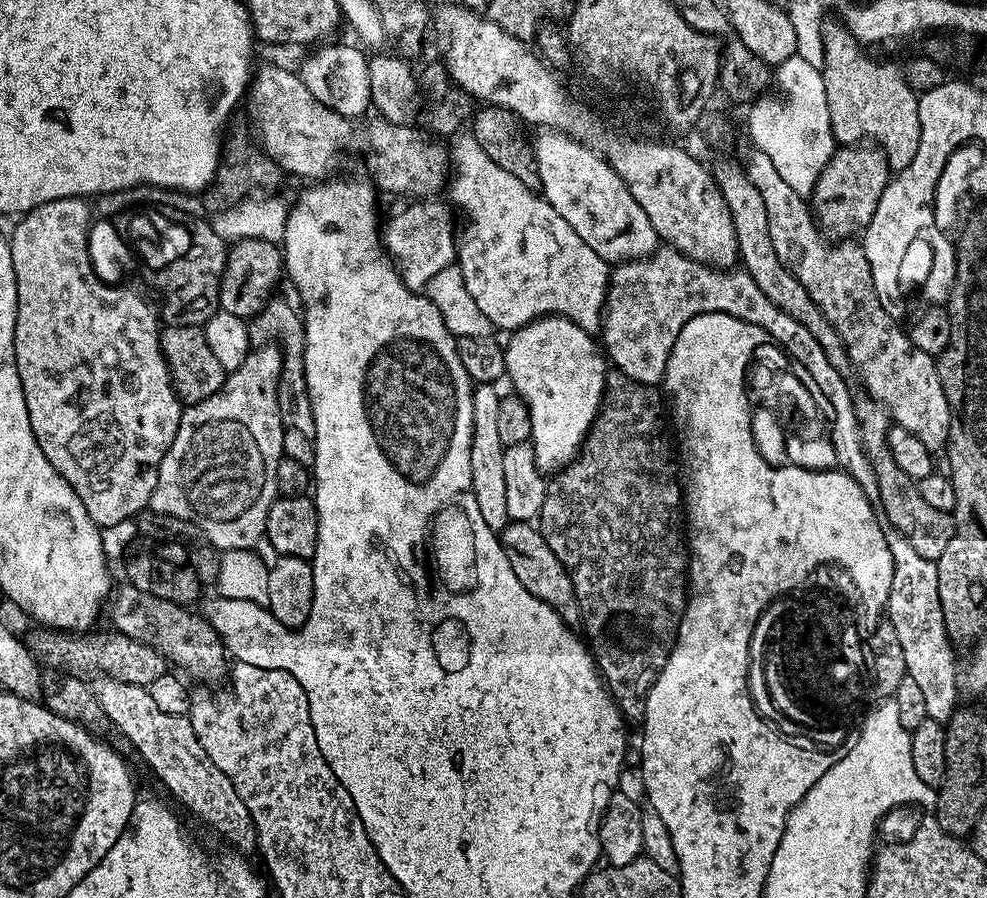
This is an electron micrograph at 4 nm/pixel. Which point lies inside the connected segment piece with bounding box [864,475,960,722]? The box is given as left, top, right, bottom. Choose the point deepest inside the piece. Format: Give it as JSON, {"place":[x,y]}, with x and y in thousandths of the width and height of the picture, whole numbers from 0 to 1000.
{"place":[925,678]}

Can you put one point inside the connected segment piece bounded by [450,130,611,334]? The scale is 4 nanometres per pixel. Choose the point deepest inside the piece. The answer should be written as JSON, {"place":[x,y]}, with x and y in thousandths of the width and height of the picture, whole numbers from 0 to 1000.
{"place":[528,290]}

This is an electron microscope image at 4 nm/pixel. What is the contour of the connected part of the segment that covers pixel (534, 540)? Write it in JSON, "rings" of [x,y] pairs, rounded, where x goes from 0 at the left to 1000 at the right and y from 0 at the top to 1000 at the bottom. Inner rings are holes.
{"rings":[[[521,579],[511,588],[506,589],[507,607],[513,617],[513,626],[517,626],[517,635],[521,635],[521,644],[541,661],[553,675],[557,675],[571,689],[576,699],[584,702],[589,698],[590,687],[588,671],[582,657],[582,648],[578,639],[565,626],[565,617],[553,608],[553,599],[549,599],[546,587],[542,582],[533,579]]]}

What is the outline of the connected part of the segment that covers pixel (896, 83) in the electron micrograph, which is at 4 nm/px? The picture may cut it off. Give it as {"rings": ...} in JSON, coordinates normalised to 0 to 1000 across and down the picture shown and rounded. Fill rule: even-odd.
{"rings":[[[836,21],[830,28],[829,45],[833,50],[837,118],[841,122],[841,140],[848,161],[871,163],[878,158],[896,170],[901,188],[922,185],[926,171],[930,171],[932,157],[932,107],[920,95],[909,72],[907,76],[882,62],[879,59],[882,57],[867,45],[858,28],[843,21]]]}

